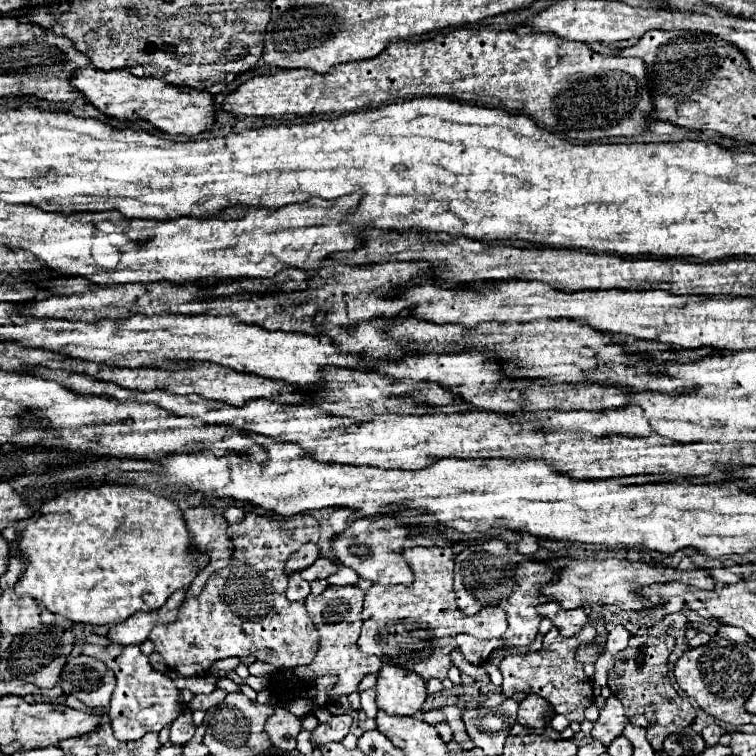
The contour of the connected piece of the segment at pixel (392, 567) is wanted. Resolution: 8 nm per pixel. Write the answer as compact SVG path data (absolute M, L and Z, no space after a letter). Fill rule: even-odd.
M369 519L355 521L333 541L333 553L337 555L337 559L345 567L351 567L353 571L357 571L361 579L369 579L381 585L401 583L409 587L413 583L413 571L407 567L407 561L401 555L407 539L407 529L397 521L389 529L371 529L367 525L369 525Z

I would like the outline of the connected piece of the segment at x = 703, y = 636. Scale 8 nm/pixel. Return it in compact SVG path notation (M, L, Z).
M687 629L685 637L687 637L689 647L699 647L699 645L703 645L703 643L707 643L711 639L709 633L703 633L703 631L697 631L697 629Z

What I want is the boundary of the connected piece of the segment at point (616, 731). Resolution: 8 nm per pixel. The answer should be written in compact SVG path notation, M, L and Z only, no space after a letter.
M609 697L605 707L601 709L597 723L593 725L591 735L597 741L601 741L605 747L609 747L609 743L613 743L617 737L623 735L623 729L627 723L629 723L629 717L625 715L623 703L617 697Z

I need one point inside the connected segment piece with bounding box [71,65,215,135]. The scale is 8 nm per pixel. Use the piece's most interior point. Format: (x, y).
(173, 110)

